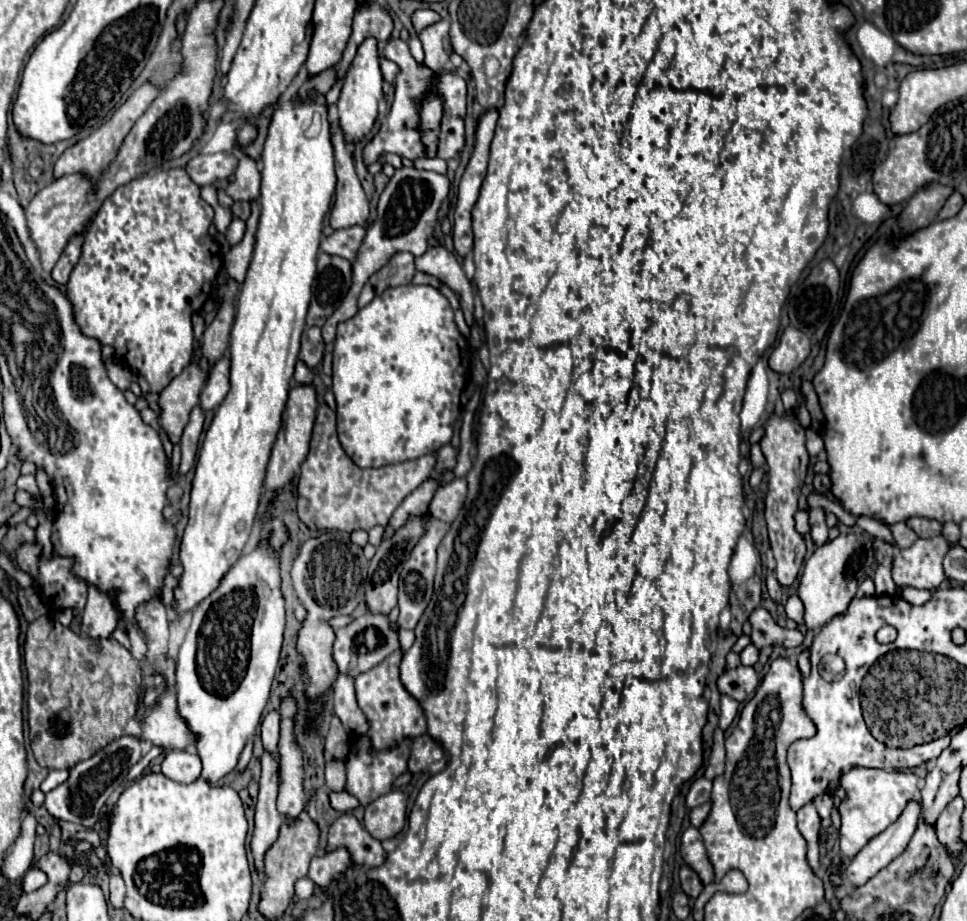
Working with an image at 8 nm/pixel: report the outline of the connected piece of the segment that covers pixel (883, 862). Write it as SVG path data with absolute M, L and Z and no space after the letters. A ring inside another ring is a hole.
M920 800L908 802L900 818L894 824L890 824L882 834L872 838L854 856L854 860L846 868L846 878L850 878L850 884L864 884L864 880L870 880L880 868L886 868L896 856L900 856L900 852L904 852L908 840L912 838L912 832L916 830L920 816Z

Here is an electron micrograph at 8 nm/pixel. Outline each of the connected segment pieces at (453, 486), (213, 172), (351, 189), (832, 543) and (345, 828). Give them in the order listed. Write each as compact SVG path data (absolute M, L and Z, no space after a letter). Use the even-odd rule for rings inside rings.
M454 478L446 486L440 486L430 502L430 514L448 524L454 522L466 500L466 480Z
M232 152L198 154L186 164L186 172L198 186L212 184L220 188L234 174L236 166L238 166L238 158Z
M334 122L332 128L334 128L332 144L334 144L338 184L336 184L336 200L334 200L334 206L330 212L330 226L334 230L350 228L356 224L366 226L368 214L370 214L368 198L366 198L364 188L356 176L354 162L352 162L350 152L346 150L344 136L338 128L338 122Z
M866 532L840 534L834 540L828 540L822 546L818 546L816 552L808 558L808 562L804 566L804 574L800 578L798 596L804 602L804 608L806 608L804 622L810 630L824 626L836 614L844 612L844 608L850 604L850 600L854 598L856 588L858 588L856 576L860 576L860 570L862 570L862 580L864 580L866 572L874 564L874 546L872 544L874 544L874 536L870 536Z
M350 812L336 818L336 822L330 826L324 852L332 852L336 848L346 848L350 852L352 864L360 868L376 868L386 860L380 840L372 838Z

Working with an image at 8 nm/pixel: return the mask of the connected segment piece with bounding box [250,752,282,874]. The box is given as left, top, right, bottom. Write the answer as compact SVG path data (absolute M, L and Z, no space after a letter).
M268 752L262 756L262 778L260 792L256 800L256 816L254 816L254 832L250 840L250 850L254 856L254 866L258 874L264 874L264 854L278 838L278 830L282 824L282 814L276 808L278 796L278 762Z

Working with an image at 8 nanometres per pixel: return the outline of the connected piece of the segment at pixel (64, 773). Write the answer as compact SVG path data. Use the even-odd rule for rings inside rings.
M50 770L48 776L46 776L46 780L42 782L40 790L42 790L42 792L50 792L52 788L60 786L60 784L66 782L66 780L68 780L68 770Z

